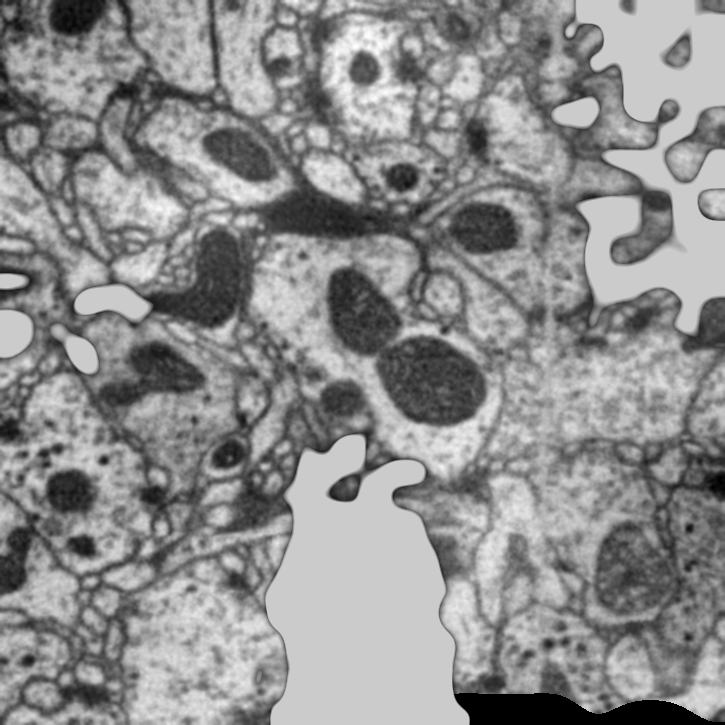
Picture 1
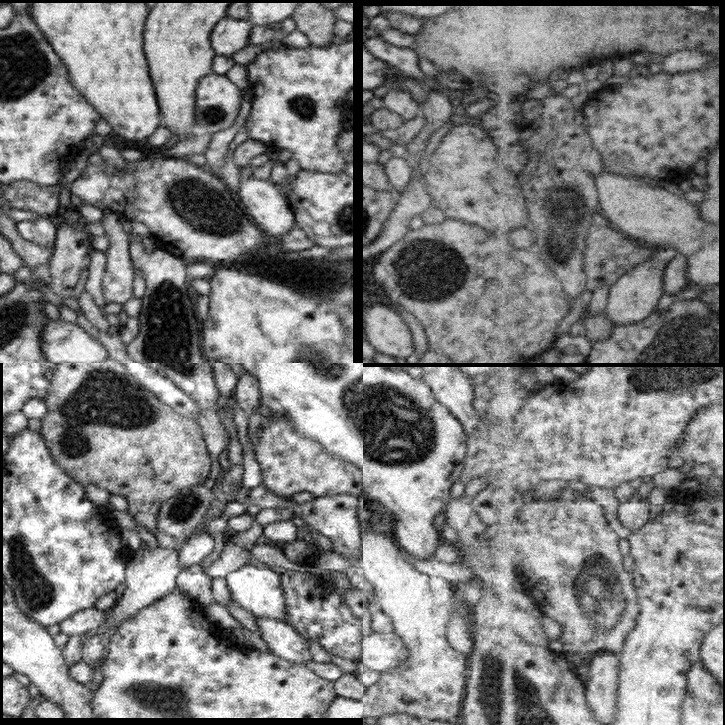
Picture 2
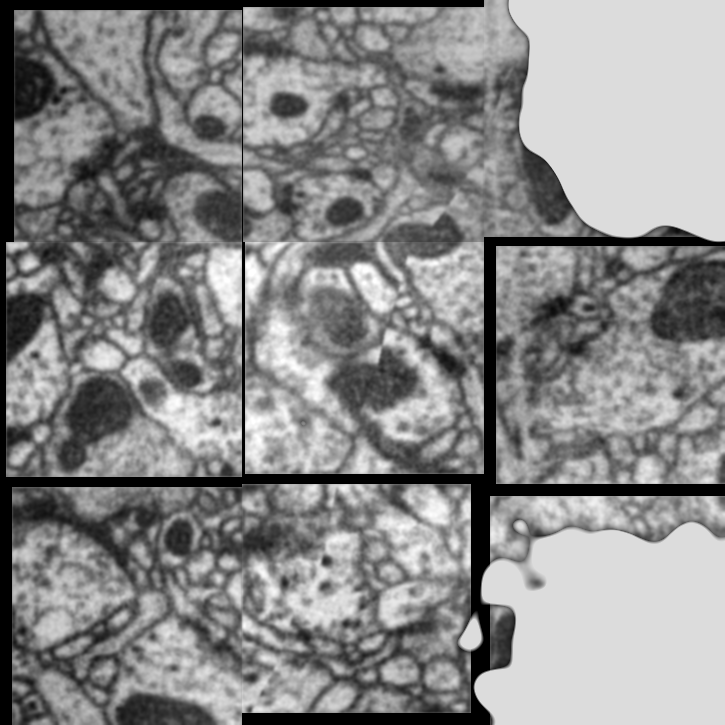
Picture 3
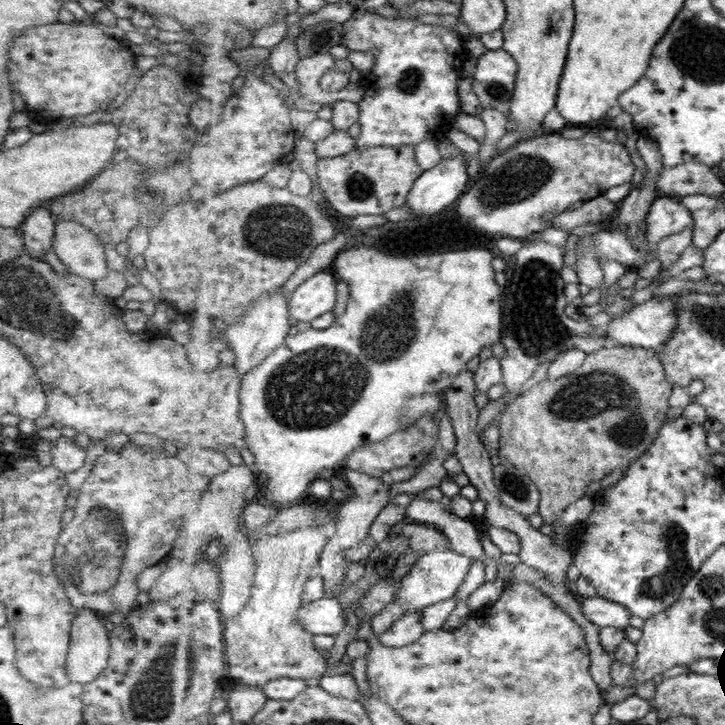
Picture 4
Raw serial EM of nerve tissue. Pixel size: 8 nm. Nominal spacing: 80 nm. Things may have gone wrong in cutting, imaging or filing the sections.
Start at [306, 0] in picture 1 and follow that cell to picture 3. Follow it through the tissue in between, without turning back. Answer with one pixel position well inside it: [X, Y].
[222, 45]

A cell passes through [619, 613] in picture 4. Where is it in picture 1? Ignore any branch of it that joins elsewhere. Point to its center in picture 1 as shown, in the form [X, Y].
[135, 575]

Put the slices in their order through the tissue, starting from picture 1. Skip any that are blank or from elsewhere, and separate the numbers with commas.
1, 4, 2, 3

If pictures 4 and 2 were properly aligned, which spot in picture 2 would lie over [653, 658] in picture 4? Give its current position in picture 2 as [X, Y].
[40, 663]

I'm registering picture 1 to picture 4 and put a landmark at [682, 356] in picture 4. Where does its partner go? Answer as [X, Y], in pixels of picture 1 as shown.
[67, 313]

